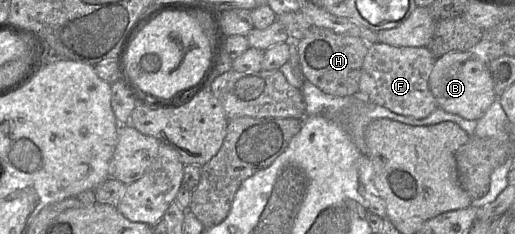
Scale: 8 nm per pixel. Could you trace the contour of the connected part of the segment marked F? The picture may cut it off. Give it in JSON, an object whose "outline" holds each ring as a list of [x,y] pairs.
{"outline":[[[384,43],[369,46],[361,68],[359,93],[367,101],[388,108],[394,113],[422,119],[438,104],[429,86],[435,57],[424,47],[394,47]]]}

